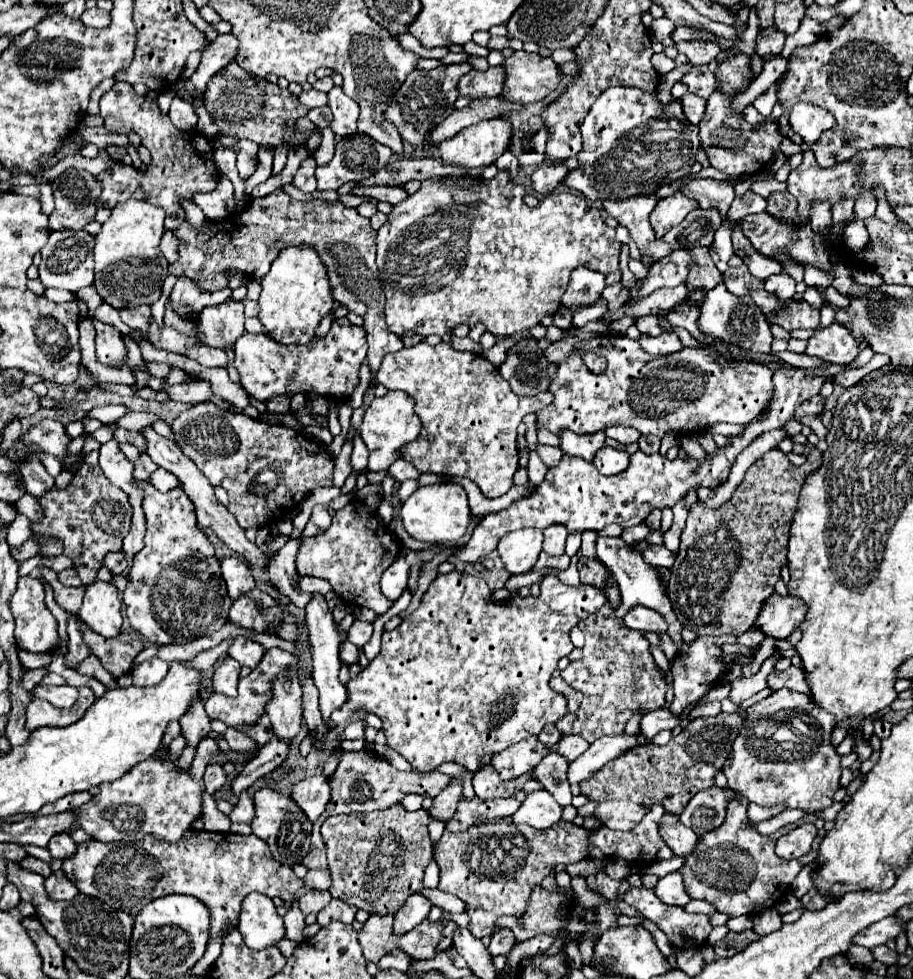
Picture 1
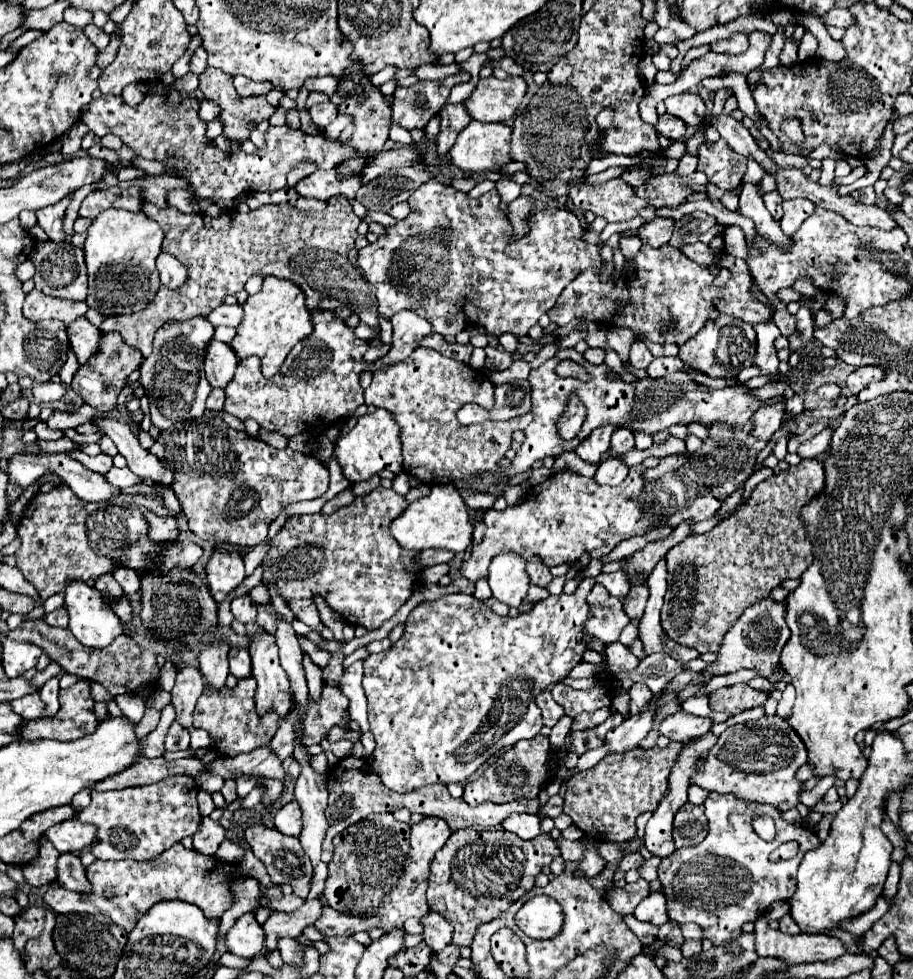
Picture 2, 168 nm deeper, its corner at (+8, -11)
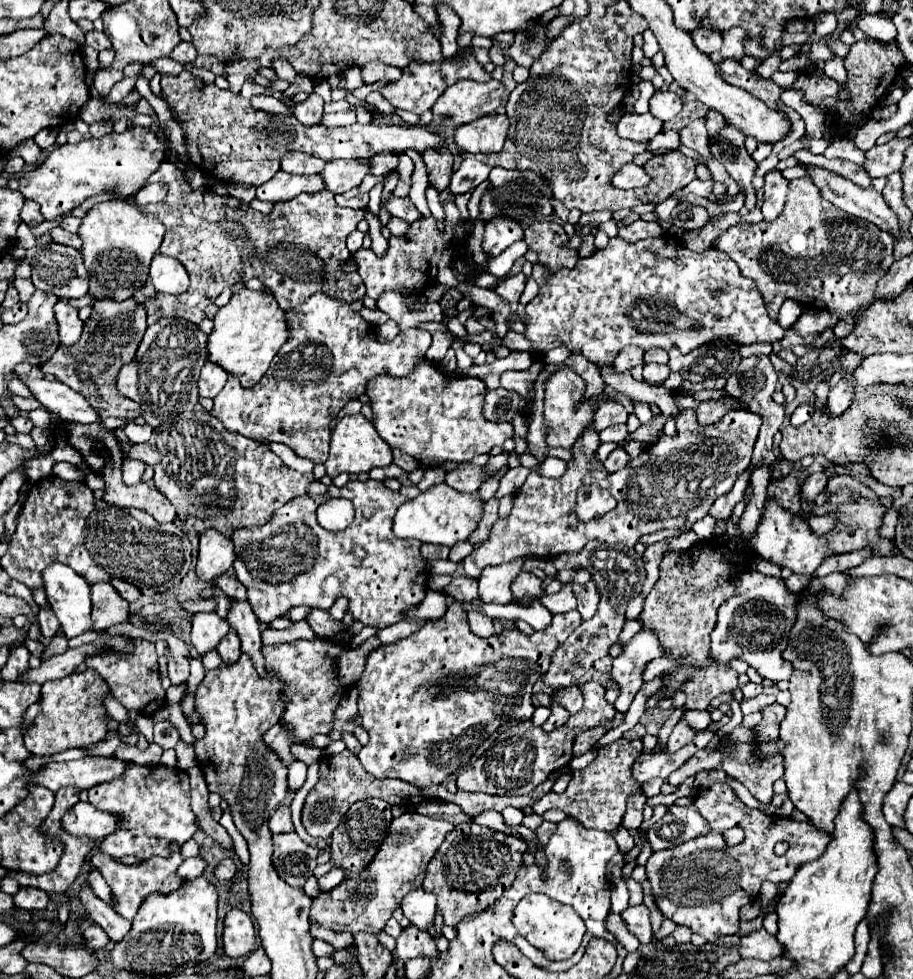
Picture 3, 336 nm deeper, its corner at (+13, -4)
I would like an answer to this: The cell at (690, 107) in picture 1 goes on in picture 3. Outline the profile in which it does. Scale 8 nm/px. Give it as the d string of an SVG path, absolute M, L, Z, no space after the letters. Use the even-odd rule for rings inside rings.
M624 113L618 121L618 135L634 141L650 141L660 131L664 131L664 121L654 119L650 113Z

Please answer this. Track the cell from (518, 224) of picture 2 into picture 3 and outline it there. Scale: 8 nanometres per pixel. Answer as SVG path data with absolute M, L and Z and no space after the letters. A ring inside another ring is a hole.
M490 219L490 223L486 223L486 233L482 239L482 247L490 257L500 255L506 247L510 247L512 243L524 239L522 235L522 223L514 223L514 219Z

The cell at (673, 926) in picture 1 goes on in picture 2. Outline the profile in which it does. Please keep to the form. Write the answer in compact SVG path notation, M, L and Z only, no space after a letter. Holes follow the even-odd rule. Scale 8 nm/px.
M633 914L625 916L623 920L625 920L627 928L641 940L641 944L649 946L649 944L653 944L653 940L657 938L657 926L651 926L649 922L639 922L639 920L635 920Z

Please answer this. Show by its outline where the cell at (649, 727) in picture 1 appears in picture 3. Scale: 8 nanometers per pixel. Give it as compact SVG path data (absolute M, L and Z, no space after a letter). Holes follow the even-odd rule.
M686 709L684 711L684 715L682 715L682 719L692 727L692 729L696 729L696 731L702 731L702 729L706 729L708 725L710 725L710 711L707 710L690 710Z

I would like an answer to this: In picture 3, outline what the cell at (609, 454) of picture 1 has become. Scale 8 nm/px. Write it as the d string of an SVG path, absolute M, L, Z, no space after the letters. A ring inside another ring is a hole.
M618 447L618 449L614 449L614 451L608 455L608 459L604 461L604 467L606 467L606 471L614 473L614 471L620 471L620 469L624 469L628 461L630 461L628 453L626 453L622 447Z

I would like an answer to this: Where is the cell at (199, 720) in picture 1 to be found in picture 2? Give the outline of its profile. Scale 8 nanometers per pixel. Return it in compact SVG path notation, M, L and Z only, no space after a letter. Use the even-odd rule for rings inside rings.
M183 666L177 672L177 680L175 680L175 686L171 690L171 696L173 696L171 704L177 710L177 720L185 728L189 728L191 722L193 722L191 714L193 714L197 698L203 692L203 686L205 686L205 682L203 682L203 676L201 676L201 672L197 668Z

